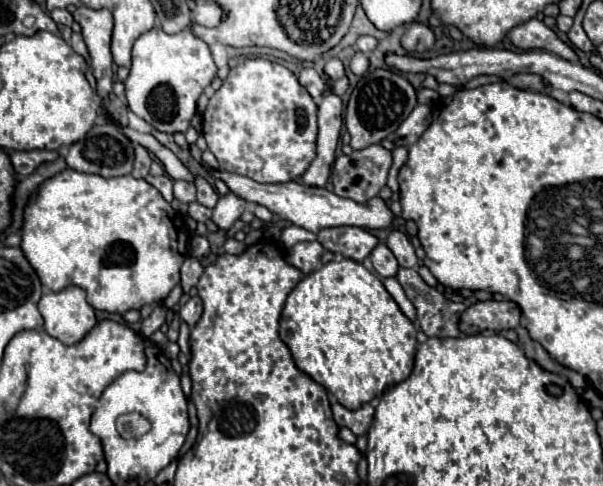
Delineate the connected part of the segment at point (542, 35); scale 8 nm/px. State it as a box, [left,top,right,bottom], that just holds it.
[510,19,578,63]

